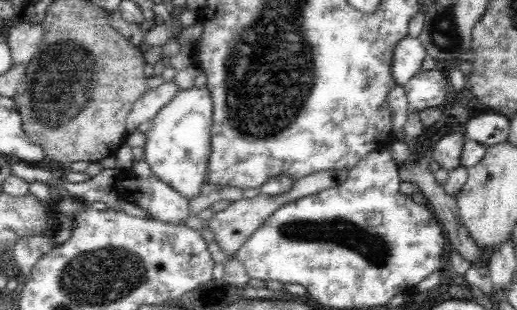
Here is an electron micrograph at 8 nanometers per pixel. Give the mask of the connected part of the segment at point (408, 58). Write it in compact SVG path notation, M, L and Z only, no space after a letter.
M406 36L395 47L392 59L392 75L399 86L410 81L421 70L422 62L427 56L426 48L419 38Z

